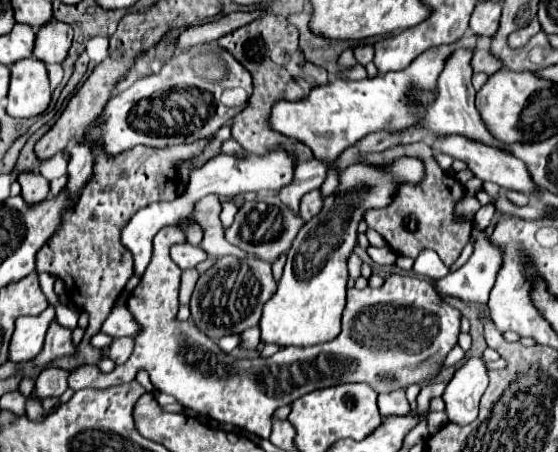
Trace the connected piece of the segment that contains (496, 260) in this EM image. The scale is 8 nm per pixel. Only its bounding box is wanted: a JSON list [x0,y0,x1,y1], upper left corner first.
[436,228,502,304]

